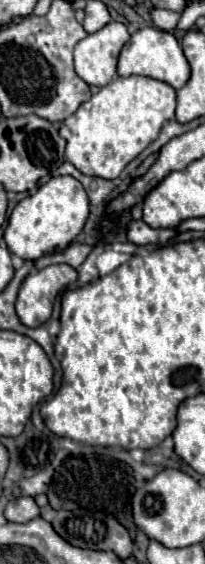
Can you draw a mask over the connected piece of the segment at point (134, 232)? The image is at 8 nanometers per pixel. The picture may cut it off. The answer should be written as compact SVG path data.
M142 219L130 221L126 227L126 237L134 245L148 245L148 243L168 243L176 237L174 229L152 229Z

